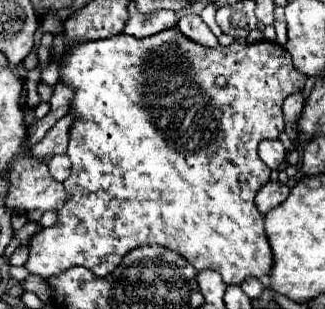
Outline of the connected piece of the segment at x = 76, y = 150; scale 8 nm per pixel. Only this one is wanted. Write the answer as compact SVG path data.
M175 27L169 31L161 31L161 35L153 35L149 39L133 39L129 35L117 35L109 39L99 39L99 41L87 41L81 45L75 45L71 49L65 49L65 55L61 57L61 67L59 67L61 79L65 85L69 85L75 91L71 113L75 117L75 123L71 127L71 139L69 139L69 149L67 155L71 157L73 163L73 173L71 177L63 183L65 191L69 193L69 201L65 207L57 211L57 221L53 227L41 229L31 241L29 241L29 259L25 263L25 269L33 275L39 275L41 279L51 279L55 275L65 273L71 267L85 267L97 277L111 275L115 267L121 265L123 257L141 245L161 245L167 247L175 253L179 253L183 259L187 259L197 271L211 269L217 271L227 285L241 285L245 279L255 277L261 279L271 273L273 267L273 253L271 245L265 235L263 227L263 217L259 215L255 207L255 195L257 191L269 181L271 169L261 161L257 153L257 145L263 139L279 139L283 131L283 101L297 93L303 91L305 87L305 75L293 69L291 55L285 47L269 41L259 41L259 43L231 43L229 47L201 47L199 43L193 43L181 35Z

